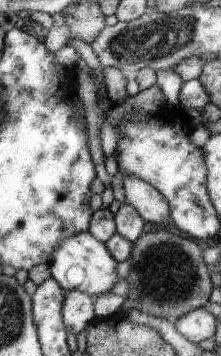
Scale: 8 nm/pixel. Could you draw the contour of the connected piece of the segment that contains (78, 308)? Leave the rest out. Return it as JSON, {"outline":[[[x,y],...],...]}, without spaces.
{"outline":[[[71,290],[64,307],[64,318],[69,331],[76,336],[96,323],[96,303],[90,293],[81,290]]]}

